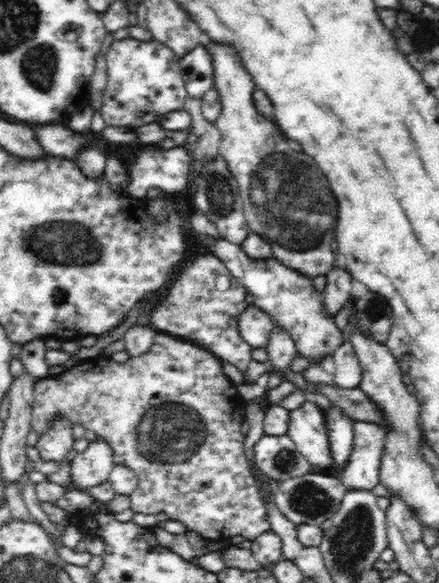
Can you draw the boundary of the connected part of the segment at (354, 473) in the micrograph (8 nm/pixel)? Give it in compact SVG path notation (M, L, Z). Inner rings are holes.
M365 420L354 421L353 427L354 448L339 479L347 490L372 490L379 483L386 431L382 425Z

